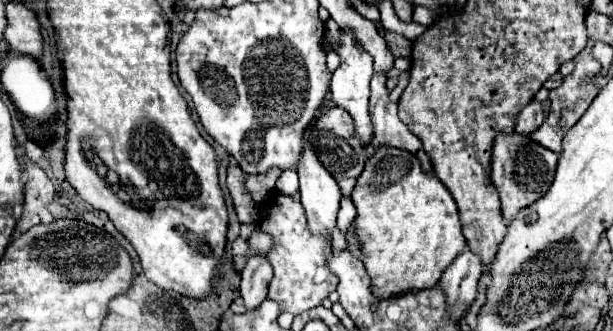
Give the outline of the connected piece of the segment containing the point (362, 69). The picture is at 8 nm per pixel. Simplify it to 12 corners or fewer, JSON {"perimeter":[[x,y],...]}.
{"perimeter":[[347,33],[339,41],[341,65],[331,97],[351,113],[355,133],[367,147],[371,55]]}

